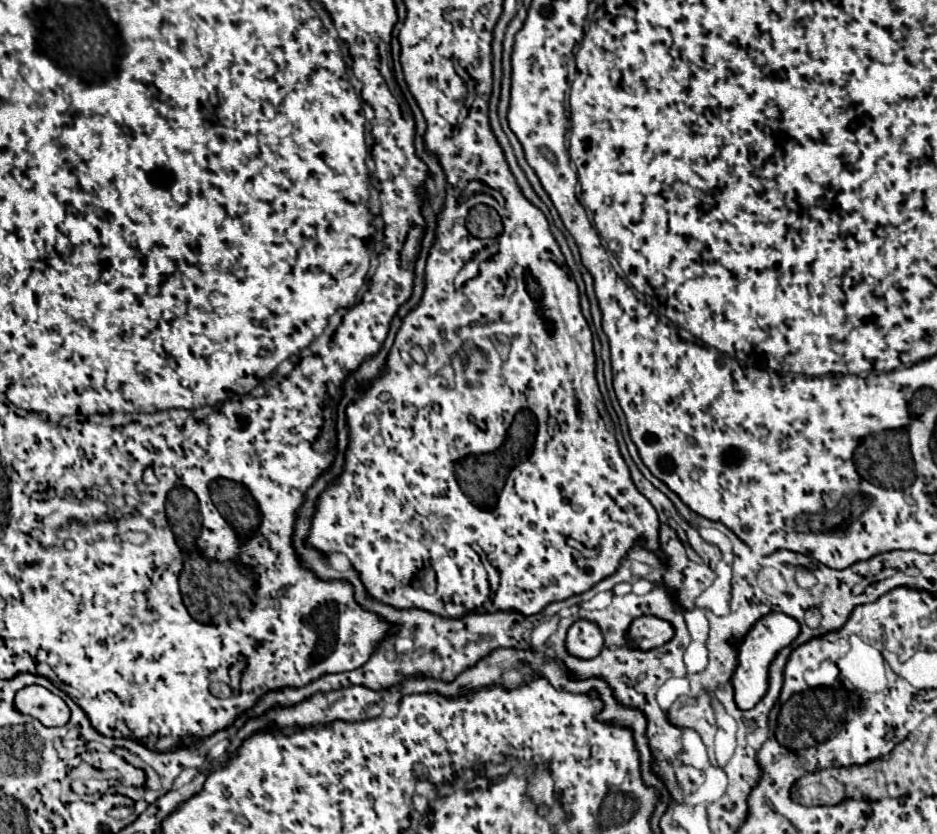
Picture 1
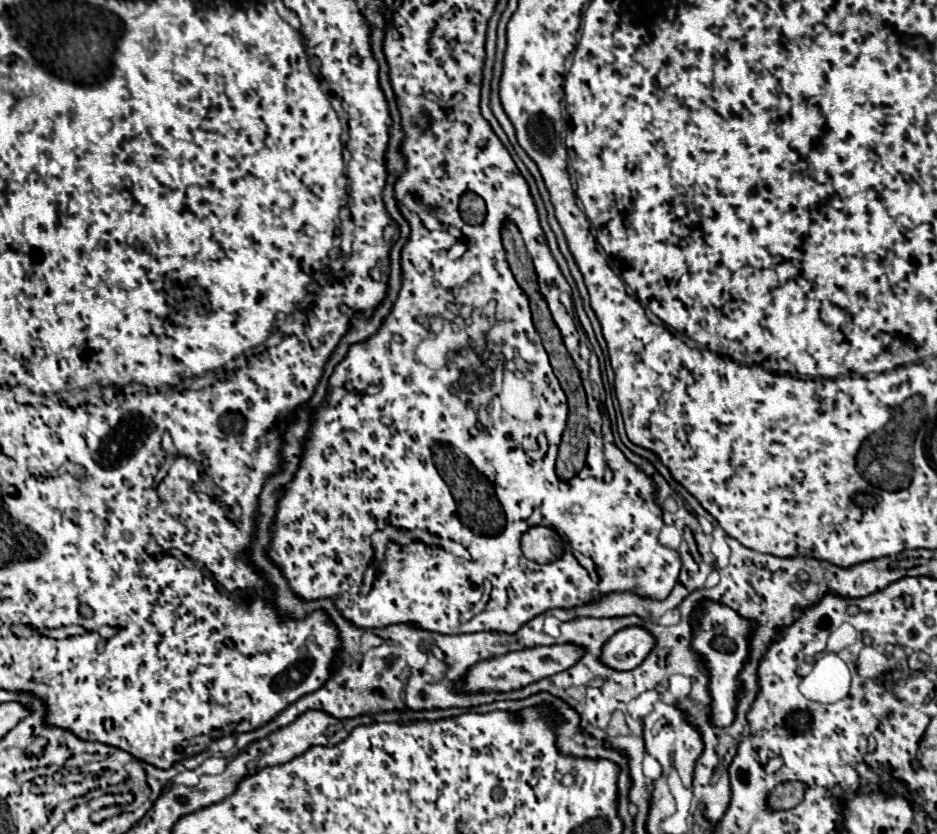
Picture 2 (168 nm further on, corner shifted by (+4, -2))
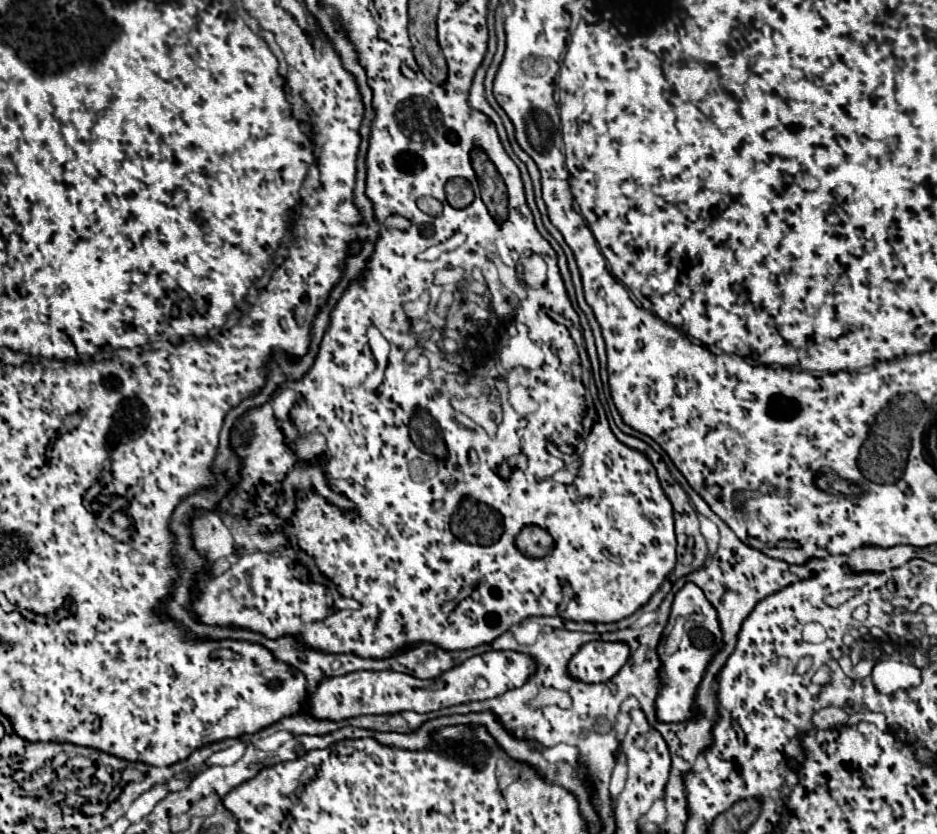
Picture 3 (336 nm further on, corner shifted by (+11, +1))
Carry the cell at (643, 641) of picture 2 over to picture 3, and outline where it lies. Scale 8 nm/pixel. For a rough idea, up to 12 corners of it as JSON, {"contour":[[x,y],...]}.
{"contour":[[593,641],[569,661],[583,683],[609,681],[627,663],[627,645]]}

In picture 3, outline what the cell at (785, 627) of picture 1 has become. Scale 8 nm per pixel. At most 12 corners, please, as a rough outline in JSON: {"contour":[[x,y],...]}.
{"contour":[[695,583],[675,595],[665,633],[685,619],[679,649],[657,647],[661,723],[693,717],[711,657],[723,647],[717,611]]}

